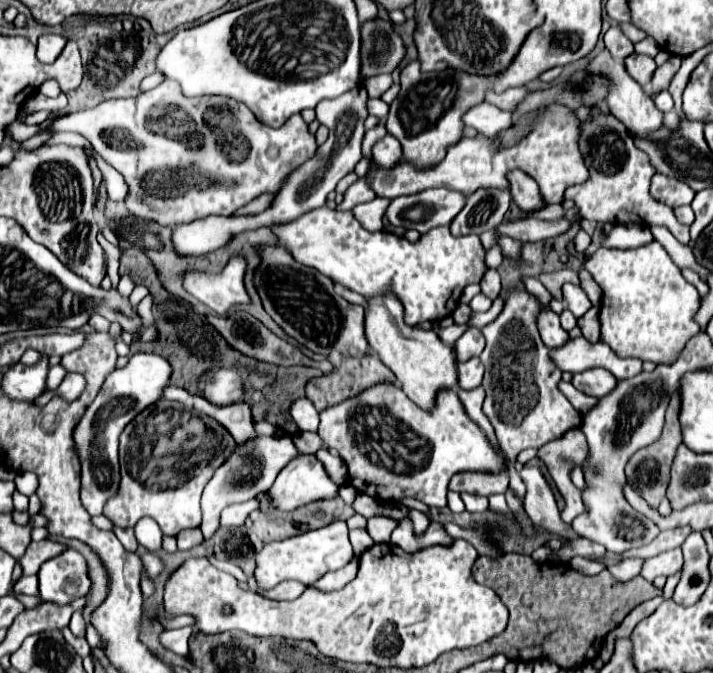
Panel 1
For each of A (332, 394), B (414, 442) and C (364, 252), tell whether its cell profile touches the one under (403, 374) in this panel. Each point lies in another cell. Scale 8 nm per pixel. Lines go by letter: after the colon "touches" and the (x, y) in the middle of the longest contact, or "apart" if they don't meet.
A: touches (386, 366)
B: touches (418, 405)
C: touches (399, 302)

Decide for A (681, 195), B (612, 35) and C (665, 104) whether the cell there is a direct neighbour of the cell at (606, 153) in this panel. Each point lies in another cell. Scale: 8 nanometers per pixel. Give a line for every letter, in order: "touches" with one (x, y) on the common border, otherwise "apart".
A: touches (655, 197)
B: apart
C: apart

